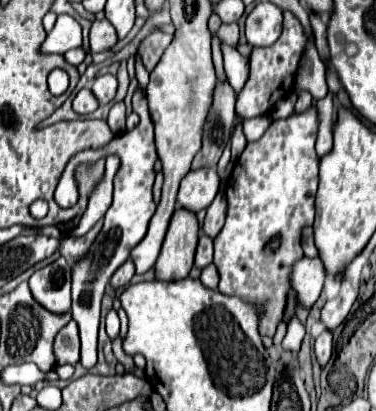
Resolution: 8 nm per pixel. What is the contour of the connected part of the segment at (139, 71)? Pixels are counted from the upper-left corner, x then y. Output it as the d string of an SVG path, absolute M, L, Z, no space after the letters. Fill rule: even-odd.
M138 54L135 55L135 69L138 84L142 90L146 91L147 85L149 83L150 73L147 72L146 68L143 66L141 58L139 57Z

